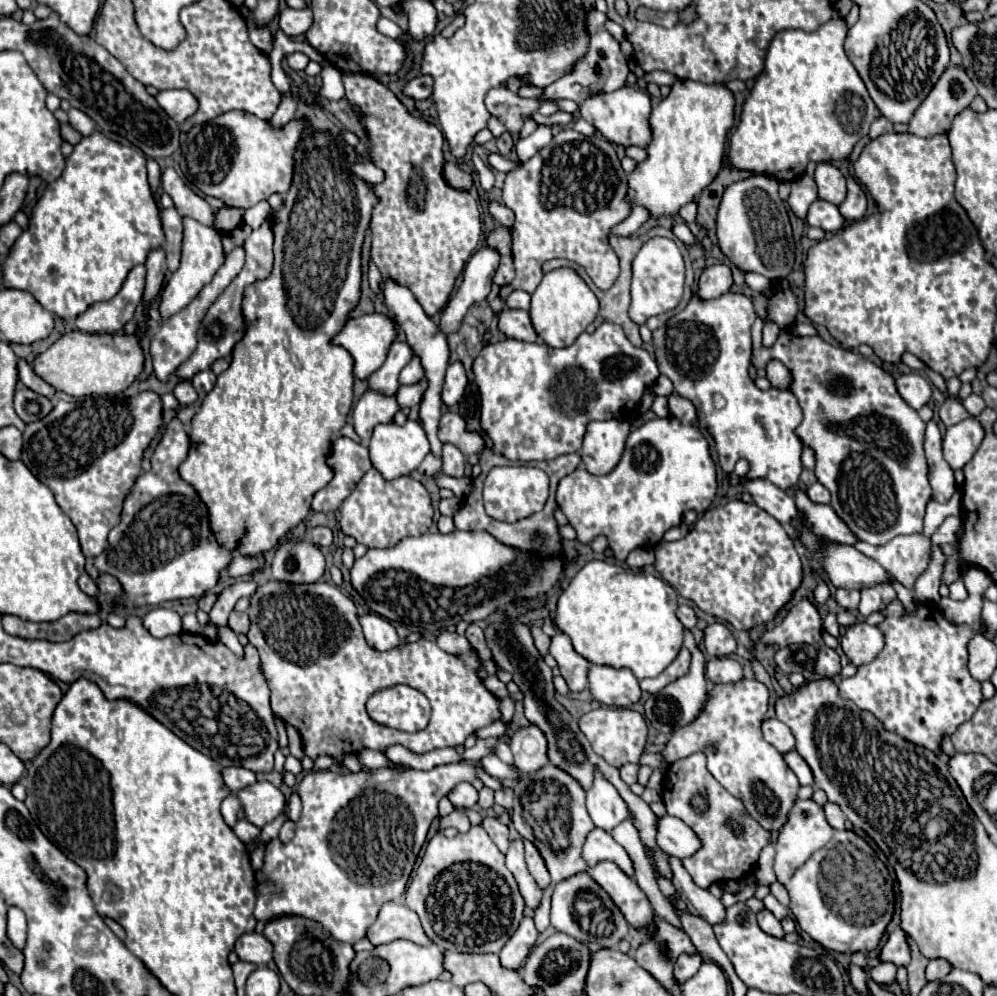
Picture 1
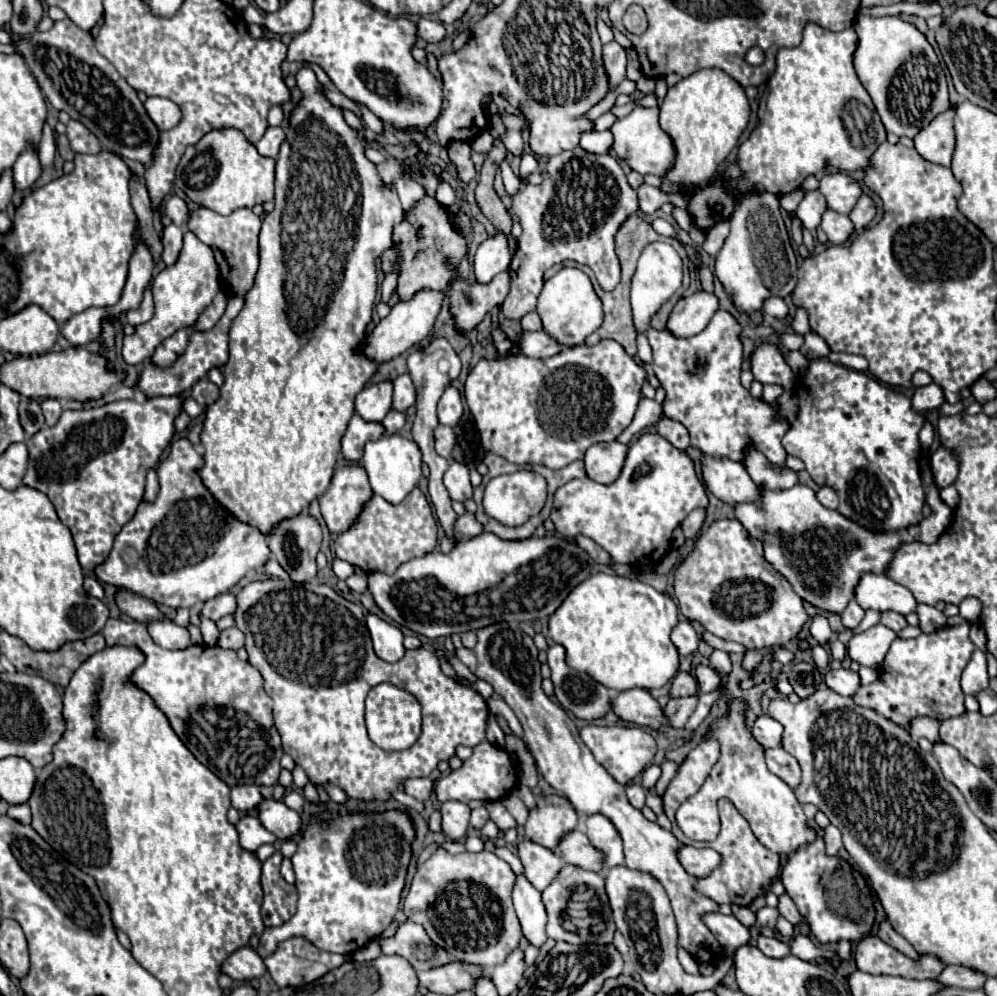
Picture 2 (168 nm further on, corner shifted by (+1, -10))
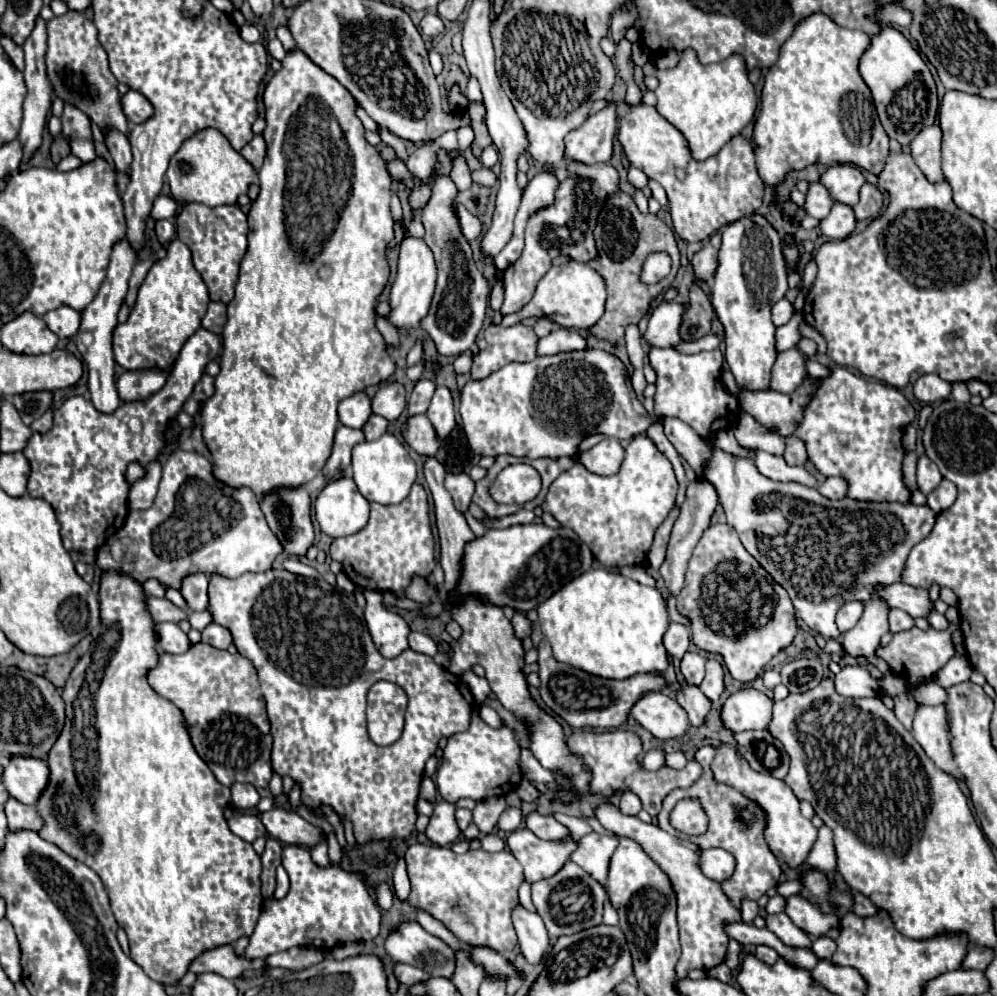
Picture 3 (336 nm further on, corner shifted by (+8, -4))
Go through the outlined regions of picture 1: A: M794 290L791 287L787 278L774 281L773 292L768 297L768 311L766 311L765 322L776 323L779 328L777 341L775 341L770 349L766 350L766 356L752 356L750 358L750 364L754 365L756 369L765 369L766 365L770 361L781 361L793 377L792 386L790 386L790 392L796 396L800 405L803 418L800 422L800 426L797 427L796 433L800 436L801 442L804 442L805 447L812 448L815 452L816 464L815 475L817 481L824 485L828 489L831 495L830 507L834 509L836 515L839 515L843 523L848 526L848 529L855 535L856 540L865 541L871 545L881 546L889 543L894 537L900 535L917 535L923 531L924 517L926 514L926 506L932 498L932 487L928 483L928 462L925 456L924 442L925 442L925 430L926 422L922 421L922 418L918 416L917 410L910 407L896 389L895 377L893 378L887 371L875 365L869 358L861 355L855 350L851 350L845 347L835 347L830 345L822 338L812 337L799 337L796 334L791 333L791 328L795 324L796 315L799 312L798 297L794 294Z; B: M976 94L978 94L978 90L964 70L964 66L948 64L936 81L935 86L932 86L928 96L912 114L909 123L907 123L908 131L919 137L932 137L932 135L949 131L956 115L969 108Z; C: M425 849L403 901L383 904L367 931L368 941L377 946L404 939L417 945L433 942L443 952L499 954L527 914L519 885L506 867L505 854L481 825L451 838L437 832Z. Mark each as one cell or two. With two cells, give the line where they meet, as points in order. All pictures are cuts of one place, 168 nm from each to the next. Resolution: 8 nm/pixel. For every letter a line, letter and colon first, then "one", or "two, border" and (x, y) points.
A: one
B: one
C: two, border (403, 900), (417, 914), (423, 932), (431, 941)

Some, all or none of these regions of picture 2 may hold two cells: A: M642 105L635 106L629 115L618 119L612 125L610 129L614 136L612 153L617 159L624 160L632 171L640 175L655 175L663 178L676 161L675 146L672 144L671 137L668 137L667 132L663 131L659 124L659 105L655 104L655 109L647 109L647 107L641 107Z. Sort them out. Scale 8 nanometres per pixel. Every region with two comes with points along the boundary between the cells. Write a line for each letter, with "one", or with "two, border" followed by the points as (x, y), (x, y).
A: one

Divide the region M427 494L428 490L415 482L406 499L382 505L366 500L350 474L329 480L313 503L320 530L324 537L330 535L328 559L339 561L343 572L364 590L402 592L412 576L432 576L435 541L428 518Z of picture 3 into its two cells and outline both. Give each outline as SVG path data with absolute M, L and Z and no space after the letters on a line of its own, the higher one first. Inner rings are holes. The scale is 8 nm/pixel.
M350 474L329 480L315 501L313 504L316 521L324 537L330 535L328 539L352 535L368 524L370 502L358 491L358 486Z
M415 482L408 497L400 503L382 505L370 502L368 524L352 535L330 539L328 559L339 561L343 572L364 590L402 592L412 576L432 576L436 562L435 541L428 518L427 494L428 490Z

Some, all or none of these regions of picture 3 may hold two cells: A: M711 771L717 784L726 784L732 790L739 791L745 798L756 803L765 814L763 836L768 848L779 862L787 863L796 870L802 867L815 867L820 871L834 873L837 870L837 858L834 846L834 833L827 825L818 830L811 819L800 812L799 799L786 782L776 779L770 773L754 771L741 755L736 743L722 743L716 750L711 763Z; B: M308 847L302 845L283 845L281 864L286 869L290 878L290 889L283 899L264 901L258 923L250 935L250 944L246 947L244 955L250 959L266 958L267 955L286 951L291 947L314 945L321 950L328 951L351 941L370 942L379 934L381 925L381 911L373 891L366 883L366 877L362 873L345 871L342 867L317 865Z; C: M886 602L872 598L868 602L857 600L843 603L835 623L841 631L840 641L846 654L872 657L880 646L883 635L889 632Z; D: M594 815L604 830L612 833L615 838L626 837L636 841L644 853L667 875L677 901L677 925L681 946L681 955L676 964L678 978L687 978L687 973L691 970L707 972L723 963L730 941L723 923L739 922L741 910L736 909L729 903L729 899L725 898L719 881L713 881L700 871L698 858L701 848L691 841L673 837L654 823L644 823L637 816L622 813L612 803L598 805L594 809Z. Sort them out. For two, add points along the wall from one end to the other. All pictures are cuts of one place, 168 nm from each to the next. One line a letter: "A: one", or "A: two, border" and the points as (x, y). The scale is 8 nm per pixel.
A: two, border (819, 830), (807, 853), (804, 862), (806, 865)
B: one
C: two, border (865, 602), (863, 604), (863, 611), (857, 621), (841, 633)
D: one

